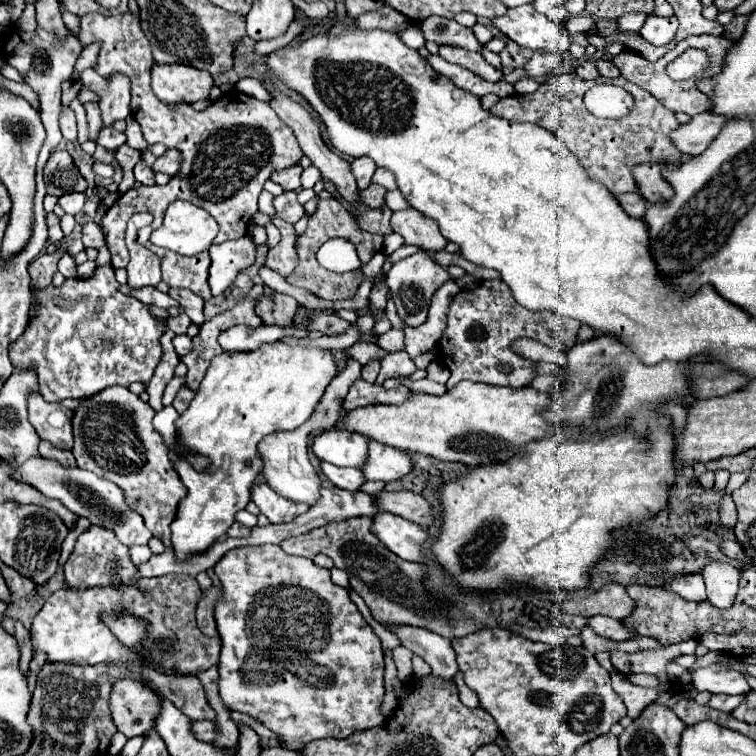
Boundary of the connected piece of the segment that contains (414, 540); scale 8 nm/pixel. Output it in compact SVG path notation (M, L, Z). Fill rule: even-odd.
M378 512L372 516L372 534L388 546L396 556L408 562L424 562L424 546L430 542L430 536L420 526L392 516L388 512Z

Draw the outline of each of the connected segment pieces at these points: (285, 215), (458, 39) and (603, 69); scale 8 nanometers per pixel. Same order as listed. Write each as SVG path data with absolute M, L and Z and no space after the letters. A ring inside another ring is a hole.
M284 192L280 196L276 196L272 200L272 206L276 210L276 214L284 220L284 222L298 222L304 216L304 208L302 204L296 200L296 192Z
M430 16L420 24L414 24L424 32L426 40L432 40L436 44L454 44L464 46L468 50L480 50L480 42L476 40L474 32L466 26L460 26L456 20L448 20L442 16Z
M598 60L596 66L598 66L598 70L600 70L600 76L606 76L606 78L616 78L616 76L620 76L620 70L614 66L612 60Z

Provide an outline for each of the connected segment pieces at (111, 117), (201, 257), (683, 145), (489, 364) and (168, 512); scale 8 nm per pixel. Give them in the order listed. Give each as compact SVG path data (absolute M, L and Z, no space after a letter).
M93 68L84 70L80 74L80 78L88 90L94 90L100 96L102 128L112 126L116 120L124 120L130 116L130 110L128 110L128 102L130 102L128 78L118 74L116 78L104 80Z
M160 248L162 260L162 280L174 288L188 288L204 300L210 300L210 286L208 286L208 266L210 256L208 252L200 252L196 256L182 256L170 250Z
M704 112L704 114L692 116L690 122L672 130L670 140L682 154L698 156L708 148L708 144L716 138L722 126L724 126L724 118Z
M482 280L472 290L460 290L448 308L446 328L436 344L438 362L450 370L446 382L448 388L456 386L460 380L484 382L492 386L524 388L534 378L536 362L528 362L510 350L510 342L516 338L534 338L556 350L570 350L576 344L580 322L564 318L556 312L542 310L532 312L524 306L512 302L512 294L502 280Z
M112 386L102 390L96 398L86 398L80 402L80 408L74 410L72 454L80 468L120 486L128 498L128 506L144 518L148 530L162 540L166 548L172 548L170 524L176 518L180 500L186 496L186 488L174 470L168 450L164 450L164 444L152 426L152 418L152 406L142 402L128 388Z

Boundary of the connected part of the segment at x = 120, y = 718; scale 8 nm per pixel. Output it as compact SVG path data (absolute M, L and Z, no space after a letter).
M120 680L110 694L110 710L116 728L126 738L134 738L154 728L160 714L160 698L140 682Z

